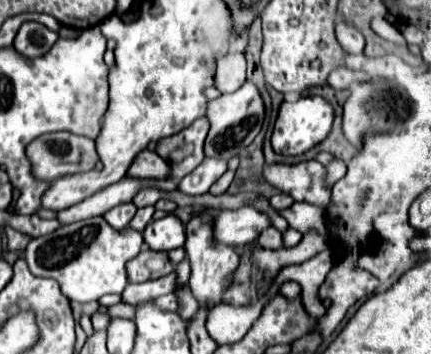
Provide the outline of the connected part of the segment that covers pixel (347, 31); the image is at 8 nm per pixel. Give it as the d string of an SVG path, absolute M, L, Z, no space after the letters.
M339 22L335 26L335 34L337 34L337 40L343 46L345 54L363 54L365 38L363 38L363 34L357 28L353 28L347 22Z

